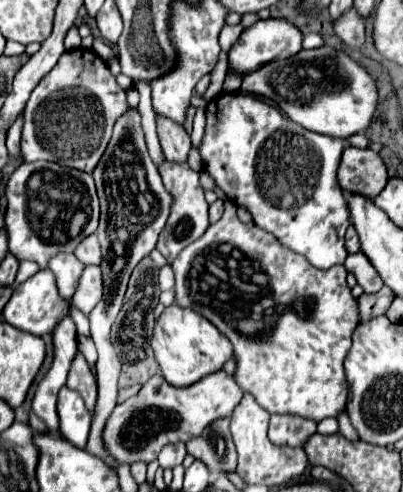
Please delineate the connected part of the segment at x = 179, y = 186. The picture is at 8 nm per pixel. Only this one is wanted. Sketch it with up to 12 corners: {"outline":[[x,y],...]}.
{"outline":[[161,167],[173,215],[157,249],[167,263],[209,227],[199,171]]}

